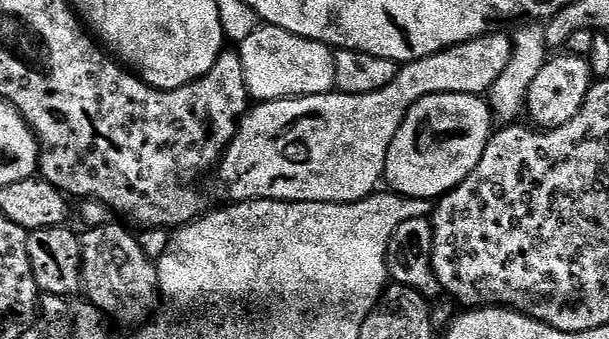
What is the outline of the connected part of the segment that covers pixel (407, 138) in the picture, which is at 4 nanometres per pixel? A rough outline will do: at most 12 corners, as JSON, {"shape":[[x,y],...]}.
{"shape":[[483,95],[408,111],[387,187],[435,201],[478,166],[493,131]]}

